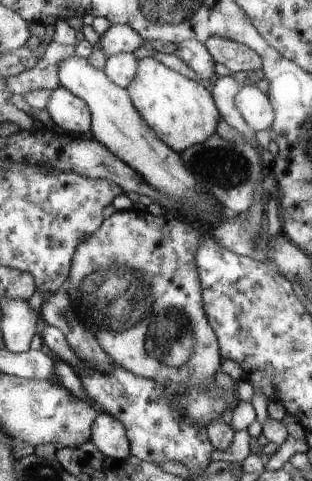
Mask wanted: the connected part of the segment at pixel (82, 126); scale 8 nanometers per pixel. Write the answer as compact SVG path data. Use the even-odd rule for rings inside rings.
M62 86L53 91L45 110L62 133L80 137L91 129L91 110L87 102Z

